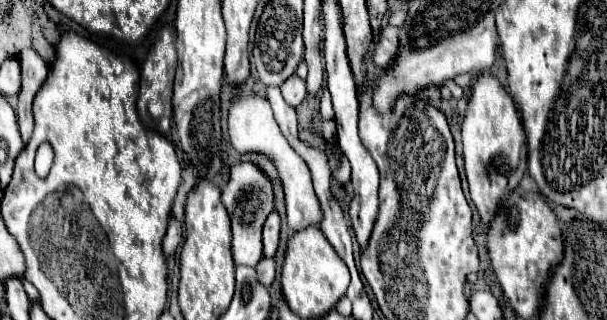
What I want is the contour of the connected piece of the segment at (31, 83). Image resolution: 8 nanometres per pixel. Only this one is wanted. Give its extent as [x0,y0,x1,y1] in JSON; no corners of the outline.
[16,49,48,141]

